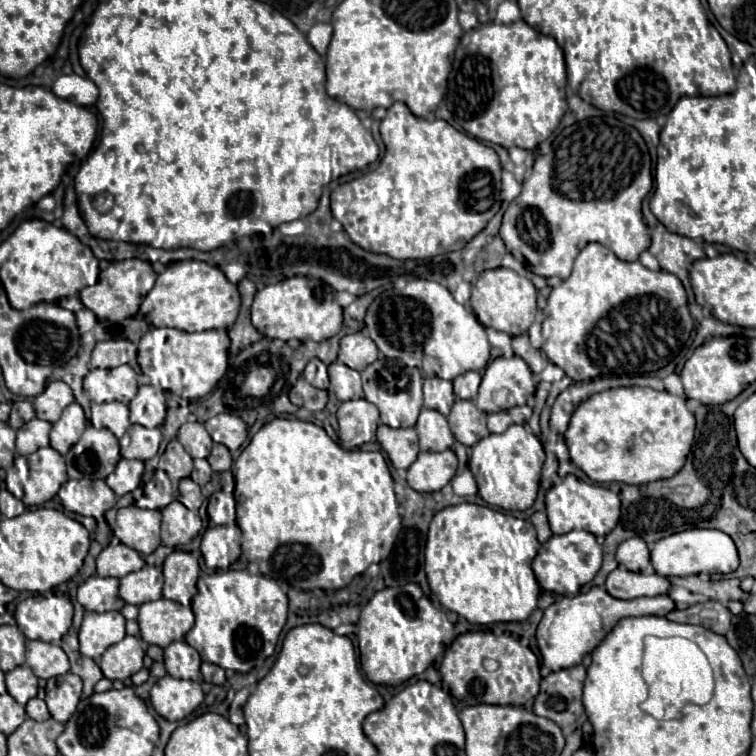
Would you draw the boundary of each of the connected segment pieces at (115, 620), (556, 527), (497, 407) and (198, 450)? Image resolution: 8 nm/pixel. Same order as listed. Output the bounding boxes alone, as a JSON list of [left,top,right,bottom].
[[78,611,126,659],[546,475,620,535],[476,357,536,413],[178,423,214,457]]

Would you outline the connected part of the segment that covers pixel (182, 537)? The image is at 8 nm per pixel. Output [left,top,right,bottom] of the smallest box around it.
[162,501,202,547]

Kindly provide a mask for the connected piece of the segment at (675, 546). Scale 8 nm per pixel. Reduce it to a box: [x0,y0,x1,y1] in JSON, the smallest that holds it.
[650,529,740,577]

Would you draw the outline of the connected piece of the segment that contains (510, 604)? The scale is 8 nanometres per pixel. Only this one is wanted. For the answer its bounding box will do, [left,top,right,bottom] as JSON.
[426,503,540,625]

